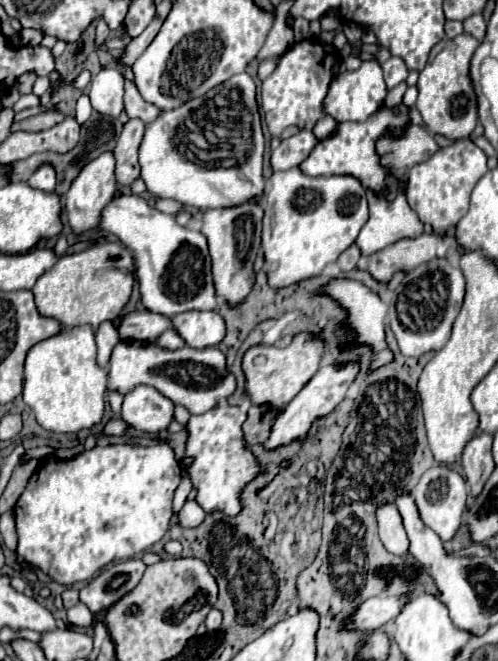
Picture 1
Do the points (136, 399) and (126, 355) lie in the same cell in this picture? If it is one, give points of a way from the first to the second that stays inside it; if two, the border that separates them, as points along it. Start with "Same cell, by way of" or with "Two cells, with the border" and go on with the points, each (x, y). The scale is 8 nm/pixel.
Two cells, with the border (124, 395), (128, 391), (133, 390), (135, 386), (146, 384), (158, 390), (165, 398), (169, 398), (174, 405)

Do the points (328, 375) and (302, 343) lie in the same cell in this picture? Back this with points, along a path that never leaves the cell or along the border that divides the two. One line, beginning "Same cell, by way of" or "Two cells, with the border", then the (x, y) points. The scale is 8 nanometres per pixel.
Two cells, with the border (281, 408), (293, 400), (303, 389), (303, 386), (319, 371), (320, 365), (324, 363)

